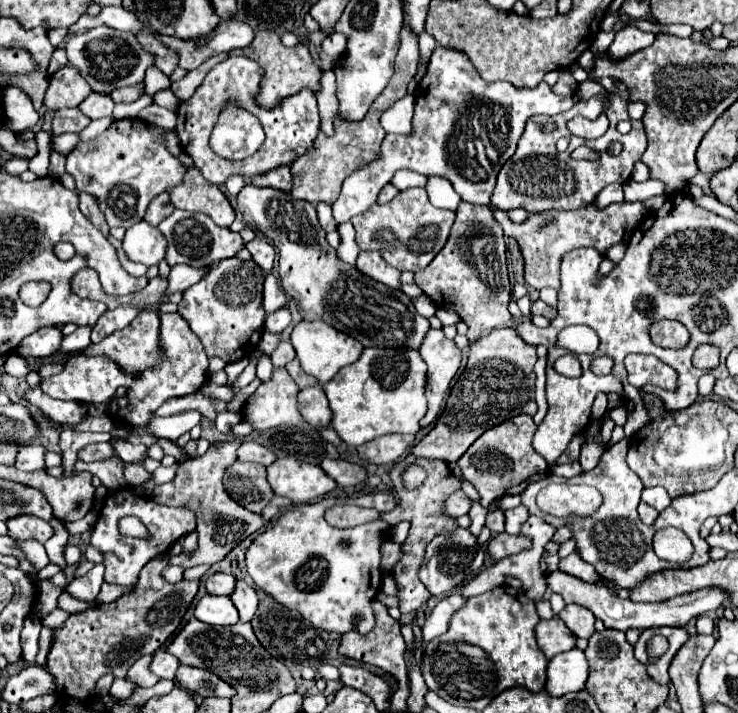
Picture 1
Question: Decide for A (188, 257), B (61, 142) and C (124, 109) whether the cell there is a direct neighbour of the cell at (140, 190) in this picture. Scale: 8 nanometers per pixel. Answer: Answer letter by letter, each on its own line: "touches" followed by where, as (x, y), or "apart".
A: apart
B: touches (73, 148)
C: touches (126, 118)

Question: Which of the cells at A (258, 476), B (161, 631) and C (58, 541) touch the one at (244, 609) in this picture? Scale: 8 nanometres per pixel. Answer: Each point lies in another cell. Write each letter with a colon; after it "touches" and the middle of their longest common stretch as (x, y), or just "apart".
A: apart
B: apart
C: apart

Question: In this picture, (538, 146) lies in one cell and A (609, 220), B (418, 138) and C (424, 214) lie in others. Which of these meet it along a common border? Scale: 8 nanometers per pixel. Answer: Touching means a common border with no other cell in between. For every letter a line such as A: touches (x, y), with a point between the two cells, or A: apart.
A: touches (560, 209)
B: touches (517, 144)
C: apart

